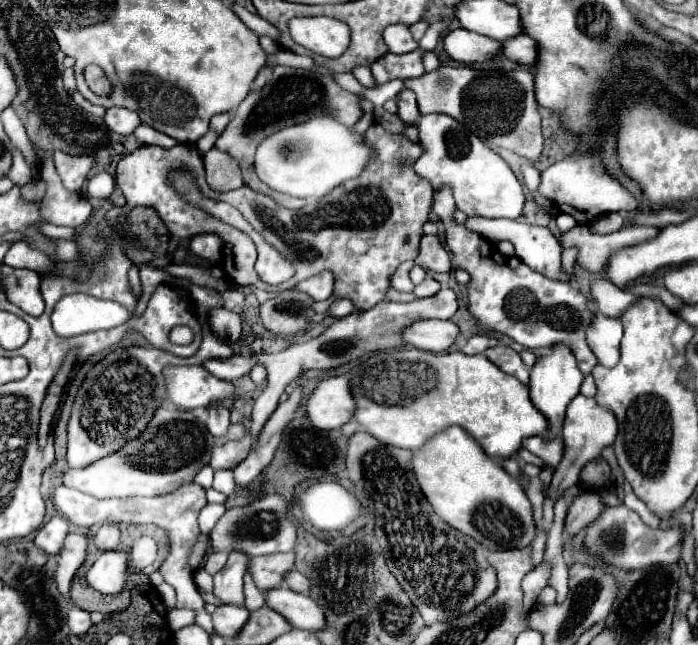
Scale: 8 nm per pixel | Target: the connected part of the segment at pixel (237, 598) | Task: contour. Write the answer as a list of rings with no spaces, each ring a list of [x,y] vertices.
[[[231,553],[227,565],[213,575],[213,595],[221,599],[223,603],[243,607],[245,595],[243,595],[243,575],[245,575],[247,555],[243,553]]]

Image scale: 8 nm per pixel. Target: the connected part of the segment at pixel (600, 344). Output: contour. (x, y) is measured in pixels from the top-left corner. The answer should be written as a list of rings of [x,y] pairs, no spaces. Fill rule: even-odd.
[[[595,315],[593,327],[587,331],[587,343],[595,353],[599,365],[615,367],[619,363],[619,343],[623,337],[623,327],[619,319]]]

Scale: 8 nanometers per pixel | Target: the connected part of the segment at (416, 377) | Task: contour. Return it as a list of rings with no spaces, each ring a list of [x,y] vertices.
[[[397,349],[393,353],[377,351],[365,357],[361,365],[351,369],[349,387],[355,399],[353,419],[361,425],[361,429],[369,431],[379,441],[385,441],[385,445],[401,449],[415,451],[445,427],[459,425],[485,449],[487,455],[495,459],[507,459],[517,453],[521,439],[547,431],[545,417],[533,407],[529,399],[529,389],[513,375],[503,373],[485,355],[465,355],[461,351],[429,353],[421,349]]]

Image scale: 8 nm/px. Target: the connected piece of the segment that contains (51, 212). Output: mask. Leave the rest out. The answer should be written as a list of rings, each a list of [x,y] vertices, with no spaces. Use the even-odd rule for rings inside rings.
[[[51,159],[41,161],[41,177],[47,183],[47,193],[41,201],[41,217],[53,225],[67,225],[67,227],[81,227],[89,215],[91,205],[83,193],[69,193],[53,167]]]

